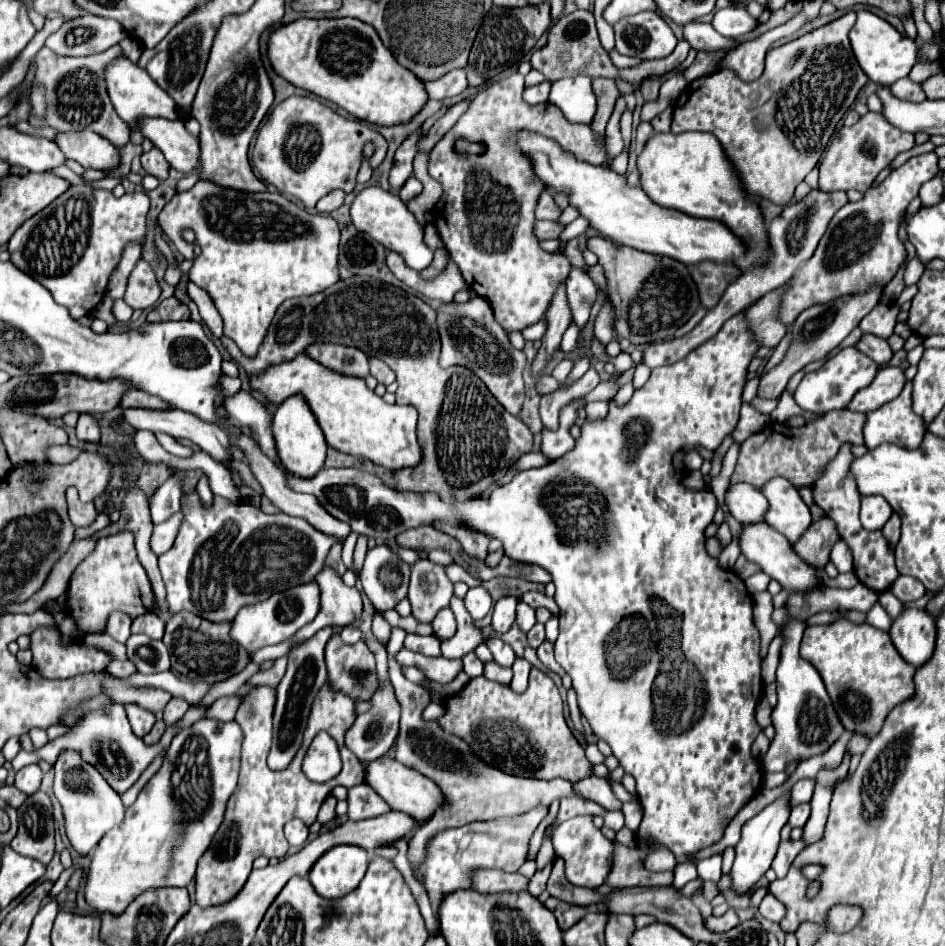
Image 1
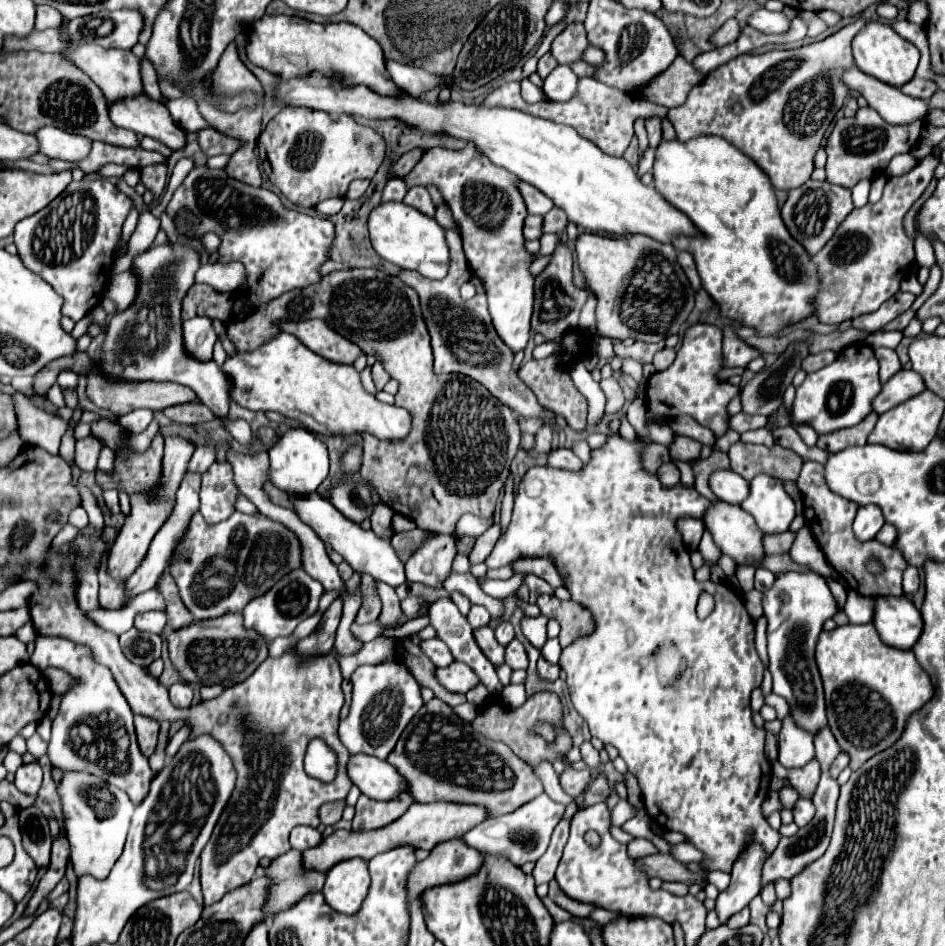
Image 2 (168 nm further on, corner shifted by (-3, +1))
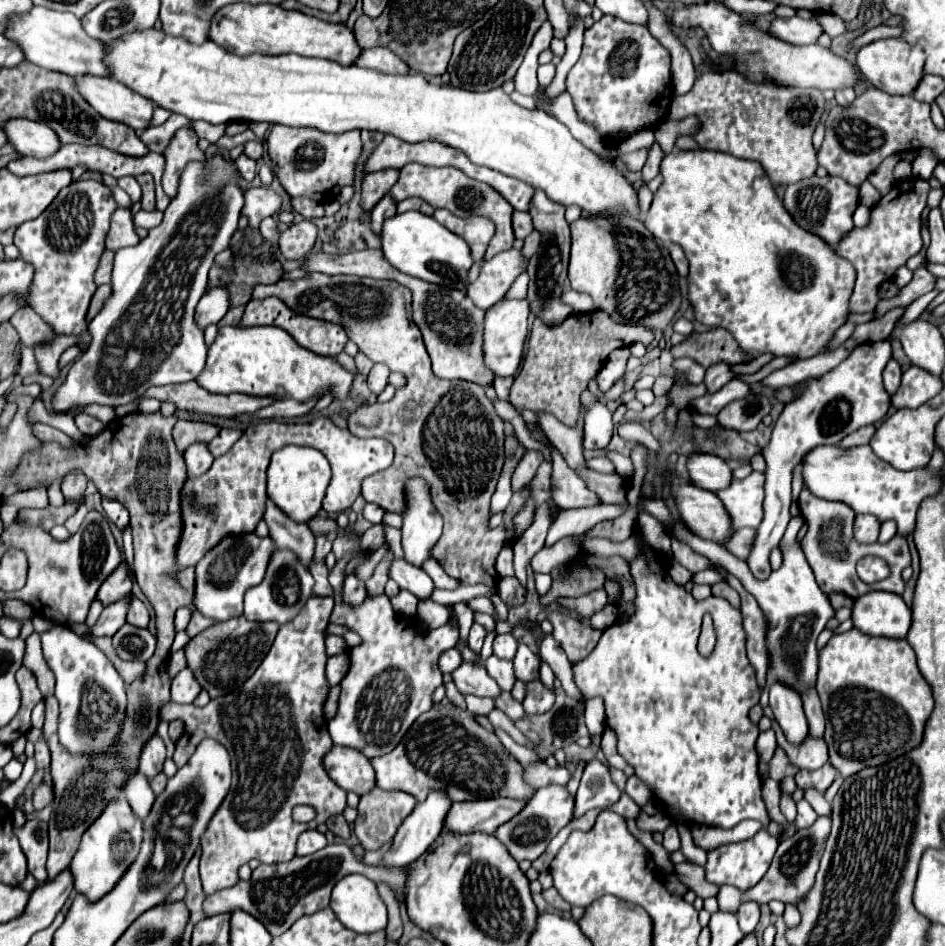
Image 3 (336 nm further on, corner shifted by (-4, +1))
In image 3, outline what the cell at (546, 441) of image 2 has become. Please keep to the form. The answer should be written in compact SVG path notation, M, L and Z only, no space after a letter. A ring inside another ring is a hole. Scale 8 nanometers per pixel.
M524 450L524 456L520 460L520 464L516 466L514 474L512 474L512 488L514 490L522 490L528 486L528 482L534 478L538 466L542 464L544 456L542 452L536 452L536 450Z

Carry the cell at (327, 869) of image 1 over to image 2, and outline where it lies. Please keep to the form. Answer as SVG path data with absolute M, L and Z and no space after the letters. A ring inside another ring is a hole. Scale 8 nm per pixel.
M345 860L327 872L323 896L341 914L357 914L369 892L369 870L365 860Z

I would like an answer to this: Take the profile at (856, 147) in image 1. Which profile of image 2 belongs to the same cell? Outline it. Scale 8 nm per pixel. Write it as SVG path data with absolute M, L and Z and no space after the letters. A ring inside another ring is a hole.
M871 106L859 108L853 118L839 118L825 144L827 182L839 184L845 188L853 188L863 178L877 178L887 168L889 160L895 154L911 152L911 148L917 146L923 126L925 126L925 120L915 120L911 124L893 126L893 124L885 122Z

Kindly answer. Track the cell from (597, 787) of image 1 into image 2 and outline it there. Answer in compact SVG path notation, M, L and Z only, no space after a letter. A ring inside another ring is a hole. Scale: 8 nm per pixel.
M565 768L561 774L559 774L559 784L561 788L577 798L579 794L583 794L583 788L587 786L587 782L591 782L591 772L585 768L585 770L573 770L573 768Z

